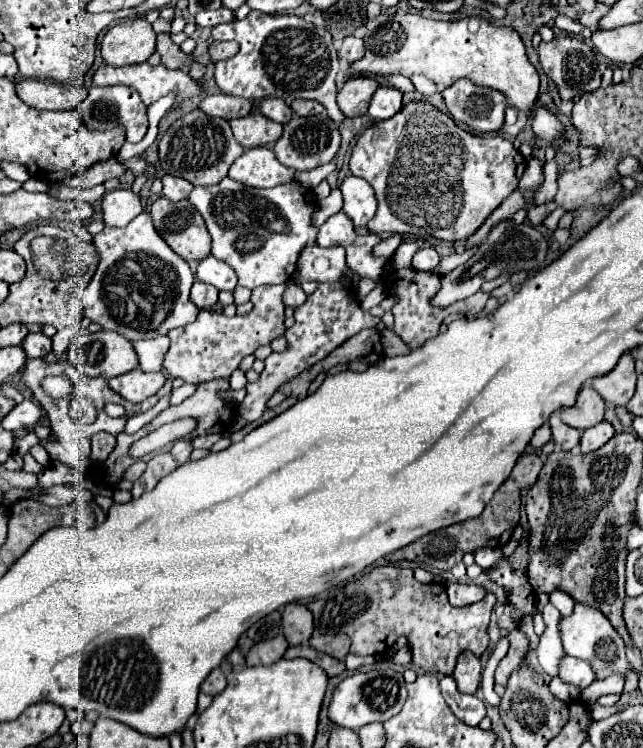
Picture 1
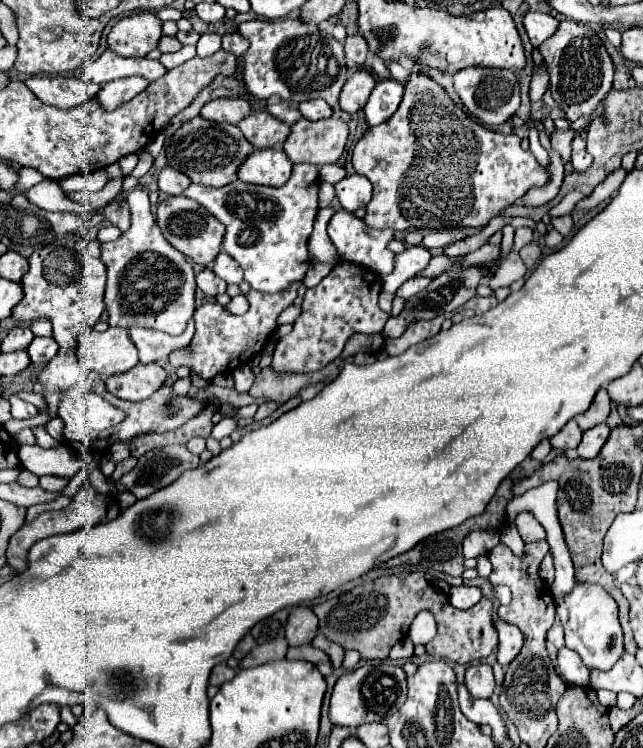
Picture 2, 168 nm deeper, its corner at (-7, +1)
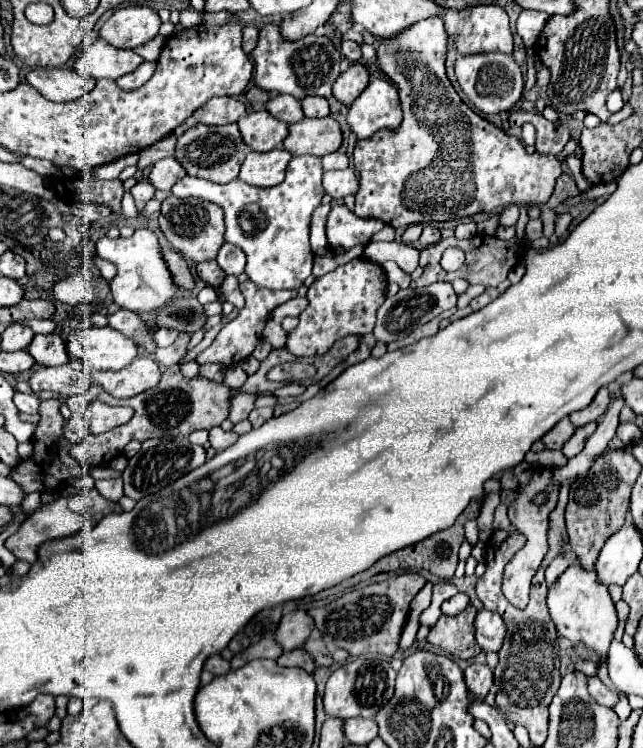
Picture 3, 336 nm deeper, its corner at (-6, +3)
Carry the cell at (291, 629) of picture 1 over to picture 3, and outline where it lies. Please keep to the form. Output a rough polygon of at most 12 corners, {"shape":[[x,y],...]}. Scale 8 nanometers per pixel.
{"shape":[[302,609],[282,615],[274,639],[284,651],[306,643],[312,617]]}

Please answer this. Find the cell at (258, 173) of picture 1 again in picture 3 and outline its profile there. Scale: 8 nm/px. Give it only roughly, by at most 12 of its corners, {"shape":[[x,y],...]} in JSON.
{"shape":[[286,149],[248,153],[240,179],[256,187],[284,181]]}

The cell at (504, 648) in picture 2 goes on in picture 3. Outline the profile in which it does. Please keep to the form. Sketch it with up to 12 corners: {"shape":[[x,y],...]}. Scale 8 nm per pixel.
{"shape":[[482,609],[474,637],[484,651],[498,651],[506,635],[502,617]]}

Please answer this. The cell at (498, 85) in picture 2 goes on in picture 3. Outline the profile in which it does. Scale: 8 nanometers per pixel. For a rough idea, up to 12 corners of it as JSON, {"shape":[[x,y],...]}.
{"shape":[[460,55],[456,77],[484,115],[510,111],[524,89],[512,55]]}

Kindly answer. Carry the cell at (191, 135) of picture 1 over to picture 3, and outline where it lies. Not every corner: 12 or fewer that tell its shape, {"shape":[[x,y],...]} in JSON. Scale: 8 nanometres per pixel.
{"shape":[[236,123],[198,125],[176,143],[188,175],[236,179],[246,145]]}

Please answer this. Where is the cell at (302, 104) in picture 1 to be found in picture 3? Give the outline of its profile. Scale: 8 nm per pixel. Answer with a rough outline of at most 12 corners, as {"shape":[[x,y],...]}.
{"shape":[[304,97],[306,117],[328,117],[324,97]]}

